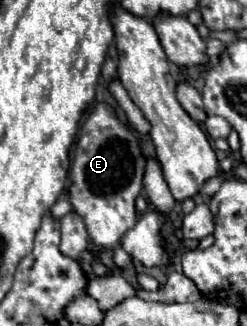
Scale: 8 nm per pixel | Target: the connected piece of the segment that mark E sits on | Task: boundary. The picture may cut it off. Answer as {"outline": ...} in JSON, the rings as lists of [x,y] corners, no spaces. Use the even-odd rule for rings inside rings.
{"outline":[[[98,101],[80,129],[74,161],[68,173],[68,199],[74,211],[84,219],[94,245],[104,247],[96,259],[108,267],[114,267],[110,249],[120,243],[120,237],[132,229],[132,225],[136,225],[134,201],[142,191],[144,169],[146,157],[142,153],[142,141],[138,133],[122,123],[108,103]]]}

